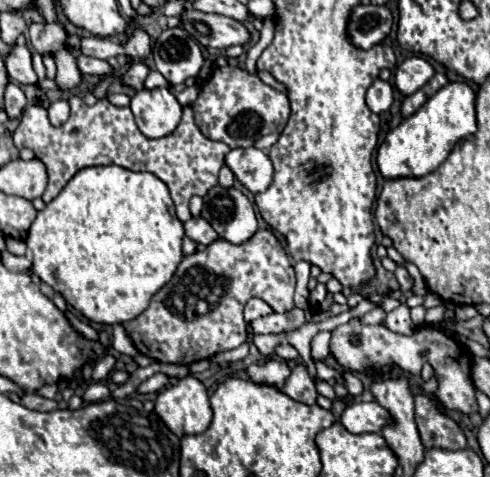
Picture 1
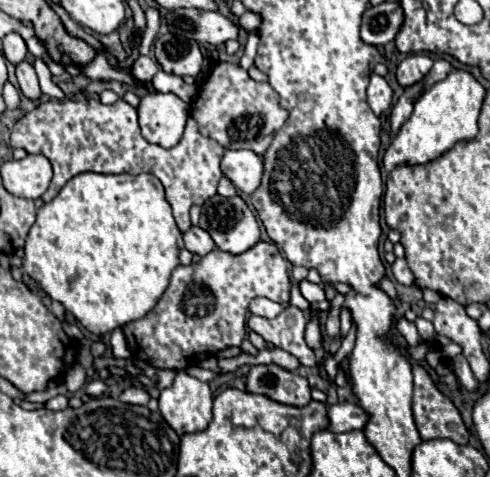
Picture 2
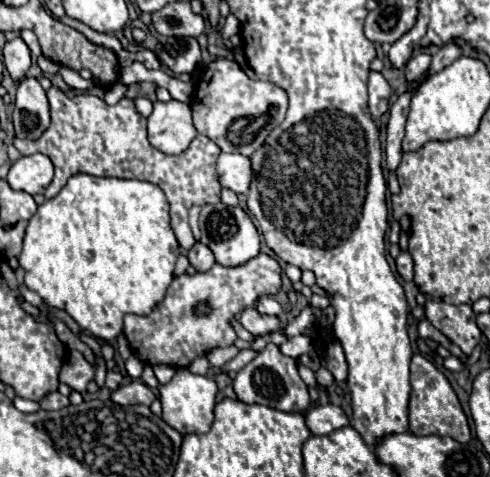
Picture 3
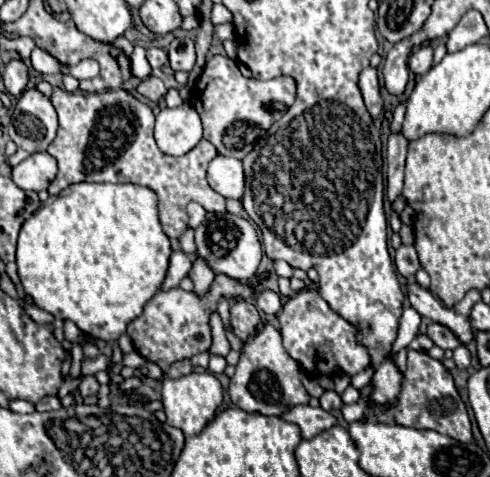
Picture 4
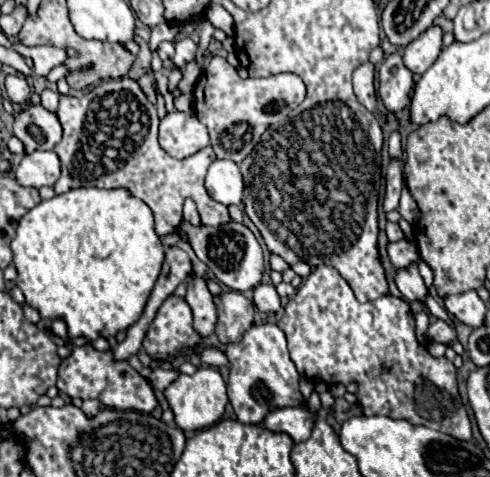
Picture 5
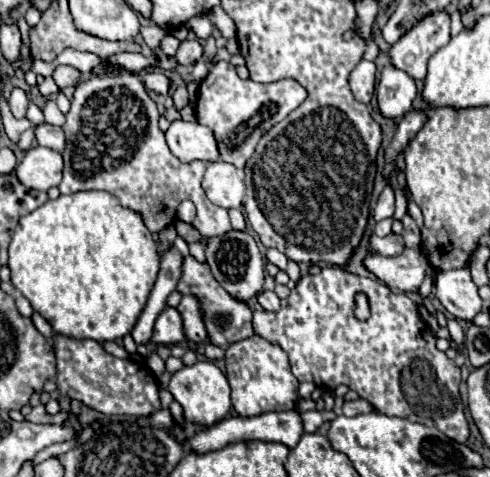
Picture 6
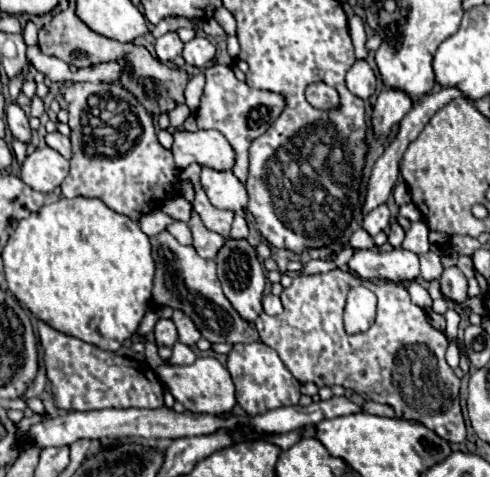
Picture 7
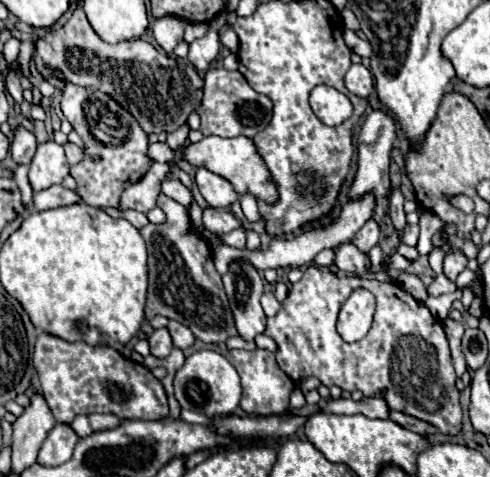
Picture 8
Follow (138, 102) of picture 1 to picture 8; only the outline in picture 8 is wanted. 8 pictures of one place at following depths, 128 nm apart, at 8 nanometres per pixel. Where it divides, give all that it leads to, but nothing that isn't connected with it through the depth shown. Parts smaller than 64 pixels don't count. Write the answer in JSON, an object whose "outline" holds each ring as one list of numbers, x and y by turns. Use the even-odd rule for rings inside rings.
{"outline":[[204,136,200,142,192,142,186,148,180,150,178,154,182,160,186,158,188,164,196,166,196,168,208,168,210,172,226,178,228,182,234,184,234,190,238,194,246,194,252,192,256,198,262,198,266,202,274,202,276,200,276,184,270,178,268,168,264,166,262,158,256,152,256,146,252,144,250,138,246,136,238,136,238,138,220,138,220,136],[176,160,172,162,166,162,166,164,152,164,152,168,148,170,148,174,128,186,122,194,122,200,120,200,120,208,126,210,126,208,132,208,132,210,138,210,138,212,148,212,152,208,156,208,156,200,158,200,158,194,160,194,160,184,162,180,170,174,170,170,176,166]]}

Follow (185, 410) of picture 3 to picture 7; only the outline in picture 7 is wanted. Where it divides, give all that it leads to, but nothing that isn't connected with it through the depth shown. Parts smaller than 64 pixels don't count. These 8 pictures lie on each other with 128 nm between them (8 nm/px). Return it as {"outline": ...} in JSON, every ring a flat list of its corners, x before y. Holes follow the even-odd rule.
{"outline":[[196,358,196,362,188,366,158,366,156,374,168,386,172,396,194,414,222,416,228,414,236,404,234,382,230,378,230,372,216,358]]}

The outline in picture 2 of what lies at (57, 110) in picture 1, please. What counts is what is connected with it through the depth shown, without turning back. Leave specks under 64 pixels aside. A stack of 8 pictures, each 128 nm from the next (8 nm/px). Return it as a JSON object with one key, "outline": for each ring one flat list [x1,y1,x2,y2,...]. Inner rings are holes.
{"outline":[[36,58,36,60,34,60,34,68,36,68,36,74,38,74,38,78,40,78,40,88,42,88,42,92,48,94,50,98,64,100,64,92,54,84,52,74,50,74,48,66,42,62,42,58]]}

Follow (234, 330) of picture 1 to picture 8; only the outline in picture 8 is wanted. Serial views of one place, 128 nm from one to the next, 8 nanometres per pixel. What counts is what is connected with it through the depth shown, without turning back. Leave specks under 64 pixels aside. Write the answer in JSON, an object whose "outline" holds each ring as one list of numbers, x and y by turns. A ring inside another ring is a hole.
{"outline":[[160,328,160,330,154,330,154,334,148,338,150,340,150,352,158,358,164,358,170,354,172,350,172,338,170,338,170,332,168,328]]}

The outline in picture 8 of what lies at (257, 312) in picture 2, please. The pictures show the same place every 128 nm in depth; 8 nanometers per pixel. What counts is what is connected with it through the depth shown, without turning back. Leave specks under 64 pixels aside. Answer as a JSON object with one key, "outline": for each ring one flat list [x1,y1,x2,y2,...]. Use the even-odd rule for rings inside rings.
{"outline":[[264,292,264,296,262,296,262,308,264,308,266,316,276,316,276,312,280,310,280,302,276,300,276,296,272,292]]}

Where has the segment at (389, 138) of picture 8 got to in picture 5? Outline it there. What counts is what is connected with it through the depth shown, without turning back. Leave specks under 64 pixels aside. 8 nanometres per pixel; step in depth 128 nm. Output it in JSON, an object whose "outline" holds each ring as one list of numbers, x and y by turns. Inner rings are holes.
{"outline":[[398,52,390,54,382,62,378,70,378,80,380,80,380,90,378,90,380,98,390,112,402,110,410,104,410,92,414,80,412,80,412,72,404,66,402,56]]}

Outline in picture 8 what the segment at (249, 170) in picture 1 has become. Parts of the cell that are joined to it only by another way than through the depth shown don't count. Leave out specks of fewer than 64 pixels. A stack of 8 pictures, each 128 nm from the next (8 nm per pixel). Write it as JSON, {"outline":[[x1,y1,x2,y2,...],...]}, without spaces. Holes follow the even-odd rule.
{"outline":[[198,168,196,184,198,184,204,200,212,208,230,208,238,200,238,194,232,188,232,184,228,184,228,180,224,180,222,176,218,176,206,168]]}

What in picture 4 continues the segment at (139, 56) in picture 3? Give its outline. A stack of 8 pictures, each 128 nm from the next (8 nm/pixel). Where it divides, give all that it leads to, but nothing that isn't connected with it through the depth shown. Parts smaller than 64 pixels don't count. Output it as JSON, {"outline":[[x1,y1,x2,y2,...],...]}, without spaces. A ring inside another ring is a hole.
{"outline":[[148,48,146,58,148,58,152,68,161,68,168,63,167,53,164,50,160,50,160,48]]}

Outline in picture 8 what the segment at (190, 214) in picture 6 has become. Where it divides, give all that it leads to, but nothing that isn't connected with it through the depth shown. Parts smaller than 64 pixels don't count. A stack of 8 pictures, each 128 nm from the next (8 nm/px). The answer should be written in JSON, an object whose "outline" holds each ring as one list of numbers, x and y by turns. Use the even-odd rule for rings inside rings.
{"outline":[[160,194,158,208,164,210,166,222,148,224,140,230,148,246,150,268,146,318,152,320,156,314,160,314,170,320,178,320,180,324,188,326,198,340,208,344,220,344,230,336,238,336,234,316,230,312,220,274,214,268,208,242,192,230,188,210,182,204]]}

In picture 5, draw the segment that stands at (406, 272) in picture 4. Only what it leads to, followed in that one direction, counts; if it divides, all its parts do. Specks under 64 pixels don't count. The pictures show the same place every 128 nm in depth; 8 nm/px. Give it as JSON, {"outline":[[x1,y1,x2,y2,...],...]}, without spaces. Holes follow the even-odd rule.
{"outline":[[400,240,400,242,388,244,388,256,390,256,390,262,394,264,396,270,406,268,408,264,414,264,414,262,420,260,416,244,408,242,408,240]]}

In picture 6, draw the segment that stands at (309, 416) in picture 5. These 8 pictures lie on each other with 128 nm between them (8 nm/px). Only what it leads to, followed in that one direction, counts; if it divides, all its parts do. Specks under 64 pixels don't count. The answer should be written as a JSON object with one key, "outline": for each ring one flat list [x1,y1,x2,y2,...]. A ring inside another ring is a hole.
{"outline":[[292,410,292,412,266,412,264,416,252,416,252,418,228,418,228,420,222,420,210,428,204,428,202,432,194,434,190,440,188,440,188,446,192,450,196,450,198,454,204,454,204,452,210,452,210,450,218,450,226,444,232,444,232,442,240,442,240,440,264,440,264,442,282,442,286,444,288,448,294,448,300,440,300,436,304,434,304,428,302,428,302,418,298,414,298,410]]}

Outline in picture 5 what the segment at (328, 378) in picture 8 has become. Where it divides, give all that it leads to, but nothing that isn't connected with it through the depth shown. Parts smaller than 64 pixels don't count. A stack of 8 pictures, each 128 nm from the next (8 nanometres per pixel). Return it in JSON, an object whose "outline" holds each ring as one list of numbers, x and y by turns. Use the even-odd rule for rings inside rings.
{"outline":[[318,266,300,284,294,298,288,300,276,324,286,334,290,358,296,364,298,374,312,382,324,382,328,386,358,382,360,388,356,396,366,416,388,416,408,420,410,424,420,424,428,428,432,426,444,434,454,436,456,440,470,440,472,430,466,408,456,388,456,368,444,356,442,358,430,356,426,346,416,340,414,318,408,314,408,310,410,310,408,302,392,294,386,294,376,302,360,304,354,298,354,292,346,284,346,280,334,268]]}

